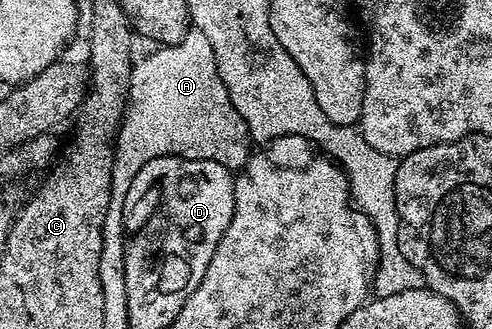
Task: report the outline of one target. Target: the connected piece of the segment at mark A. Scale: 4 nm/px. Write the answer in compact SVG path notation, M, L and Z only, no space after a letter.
M198 33L195 40L197 46L182 44L179 46L161 46L154 54L145 58L145 71L140 71L135 85L131 90L131 105L127 117L115 134L115 153L113 156L113 171L109 185L109 203L105 209L105 219L101 228L101 255L99 260L99 280L101 287L107 292L120 291L125 280L125 193L131 188L131 180L153 158L163 158L170 153L169 142L185 160L200 160L206 158L212 162L223 164L231 172L240 171L249 161L251 135L243 116L237 114L235 104L231 104L231 96L223 84L217 71L215 52L211 48L211 40Z

